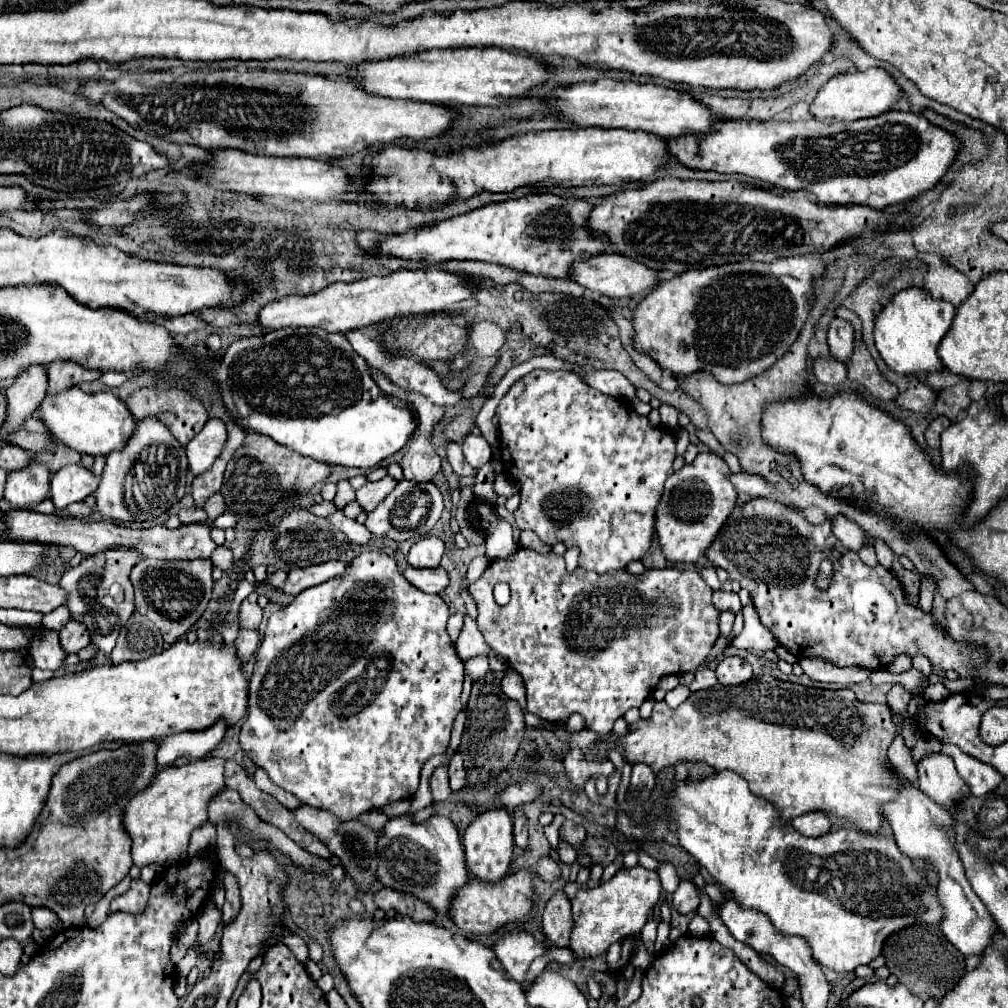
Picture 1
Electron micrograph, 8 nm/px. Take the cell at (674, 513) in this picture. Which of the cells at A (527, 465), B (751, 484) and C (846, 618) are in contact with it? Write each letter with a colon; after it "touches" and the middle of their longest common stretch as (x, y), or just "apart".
A: touches (658, 502)
B: touches (732, 483)
C: touches (718, 531)

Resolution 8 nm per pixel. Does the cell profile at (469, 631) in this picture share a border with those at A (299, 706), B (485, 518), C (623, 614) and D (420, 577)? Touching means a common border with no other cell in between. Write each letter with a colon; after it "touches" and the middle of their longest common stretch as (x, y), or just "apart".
A: touches (457, 653)
B: apart
C: touches (481, 634)
D: apart

